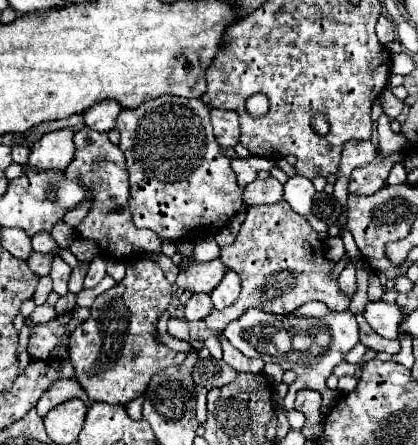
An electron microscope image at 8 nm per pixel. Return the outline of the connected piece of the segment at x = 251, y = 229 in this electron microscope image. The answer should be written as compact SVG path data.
M285 200L273 206L249 206L235 242L221 248L219 258L241 276L241 294L229 308L211 310L203 320L207 328L215 332L221 332L231 320L241 316L245 308L259 308L269 314L289 314L309 300L321 300L337 312L349 308L351 298L341 292L339 280L333 278L337 262L327 258L325 246L309 220L293 212Z

